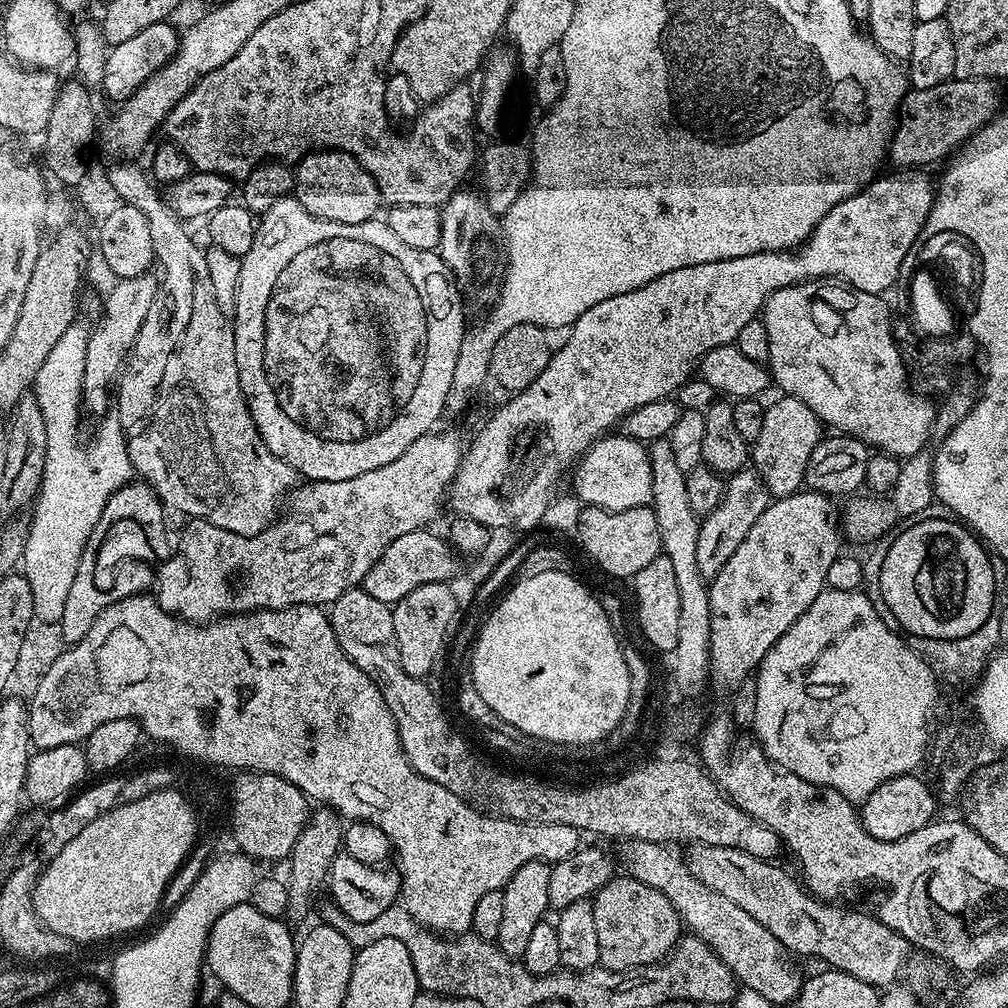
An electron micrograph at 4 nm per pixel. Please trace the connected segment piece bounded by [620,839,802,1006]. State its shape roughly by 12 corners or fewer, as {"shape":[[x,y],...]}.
{"shape":[[625,839],[623,871],[773,1006],[802,976],[780,940],[690,874],[671,847]]}

